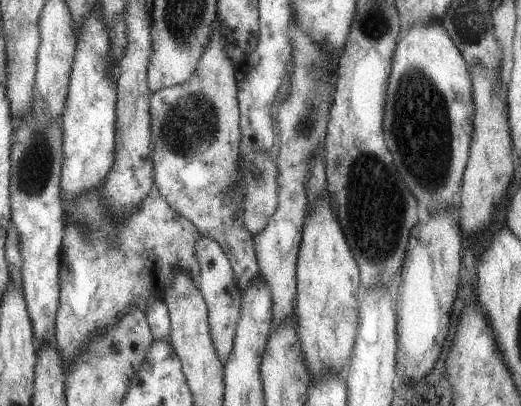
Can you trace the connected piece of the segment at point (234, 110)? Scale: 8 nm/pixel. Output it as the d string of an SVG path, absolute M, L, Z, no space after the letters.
M216 18L212 22L212 31L209 35L209 42L206 46L206 49L203 51L201 58L199 58L195 72L189 77L187 82L183 84L178 84L172 87L165 87L155 91L150 96L149 101L149 122L150 122L150 137L151 137L151 162L153 165L153 180L154 188L153 191L156 194L159 194L161 198L167 204L182 215L183 218L186 218L195 228L198 230L199 235L213 239L223 251L223 254L226 254L227 260L229 261L234 281L237 283L237 286L241 292L243 292L254 280L255 276L258 274L258 266L256 261L256 256L254 253L254 248L252 245L252 234L244 227L244 222L242 219L242 210L240 209L242 200L235 194L231 193L232 189L236 186L235 182L240 177L238 160L239 158L239 142L240 142L240 128L238 125L238 100L236 97L237 87L236 80L234 76L236 74L235 66L231 62L231 59L226 55L226 50L224 46L226 45L224 36L222 35L222 25L218 22Z

